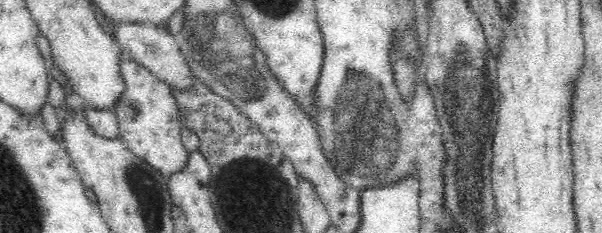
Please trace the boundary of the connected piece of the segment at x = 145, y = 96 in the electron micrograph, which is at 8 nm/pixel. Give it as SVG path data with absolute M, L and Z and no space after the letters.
M126 57L122 60L121 72L127 89L114 110L119 122L119 139L130 152L146 160L165 177L183 171L187 167L190 152L182 142L182 119L171 86L145 66Z

